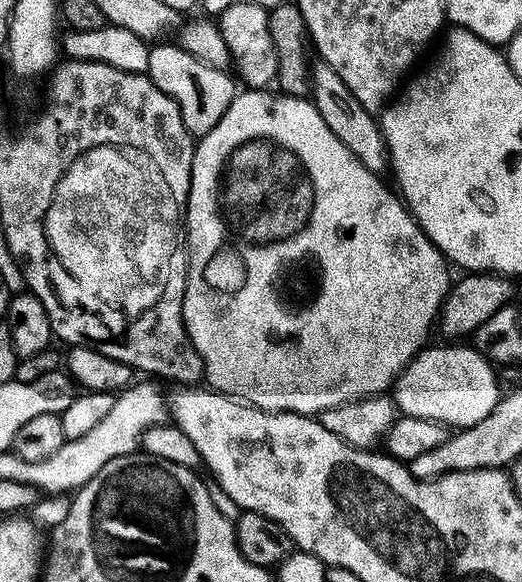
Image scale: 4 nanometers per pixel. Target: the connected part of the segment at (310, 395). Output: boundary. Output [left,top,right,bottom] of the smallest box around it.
[183,89,451,416]

